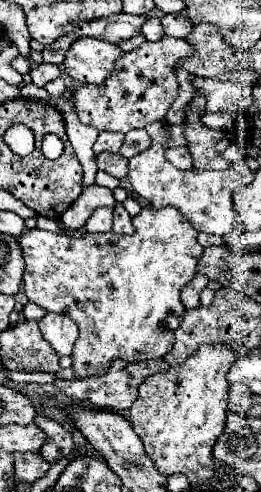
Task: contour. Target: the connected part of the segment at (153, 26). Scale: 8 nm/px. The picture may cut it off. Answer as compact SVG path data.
M152 16L146 20L146 24L142 26L142 34L146 36L146 40L160 40L164 38L164 30L162 30L162 22L158 16Z

